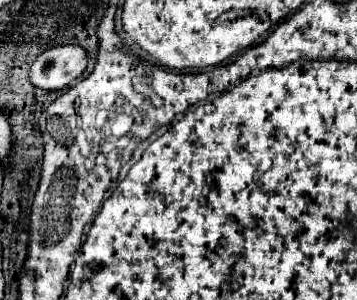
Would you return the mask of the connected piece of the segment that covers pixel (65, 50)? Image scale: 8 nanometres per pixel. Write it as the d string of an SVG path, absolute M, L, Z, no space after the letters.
M61 45L43 51L29 69L29 81L37 87L37 79L41 79L43 91L57 91L71 85L87 67L87 55L81 47Z

